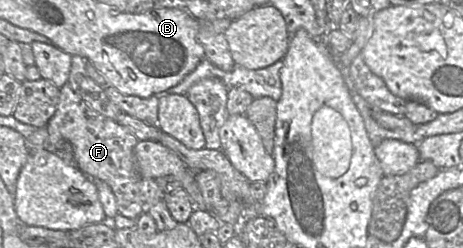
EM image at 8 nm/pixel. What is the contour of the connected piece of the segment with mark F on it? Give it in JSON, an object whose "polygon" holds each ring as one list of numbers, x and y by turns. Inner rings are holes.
{"polygon":[[67,82,59,89,59,101,46,126,49,143,67,140,73,147,74,164,91,179,99,179,113,191,118,213,137,220,144,212,140,197,141,175,135,161,137,137,125,126,94,111]]}

